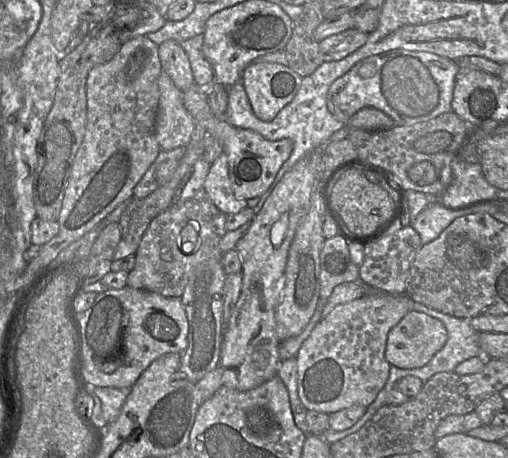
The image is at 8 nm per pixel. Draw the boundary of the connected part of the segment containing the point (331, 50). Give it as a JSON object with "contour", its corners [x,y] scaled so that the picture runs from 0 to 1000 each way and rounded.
{"contour":[[[701,61],[683,63],[628,92],[628,118],[636,135],[663,133],[715,100],[726,74]]]}

